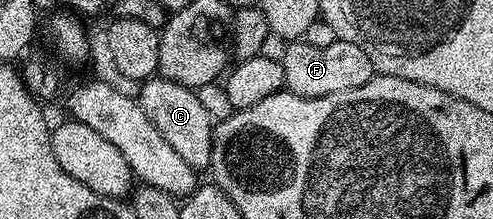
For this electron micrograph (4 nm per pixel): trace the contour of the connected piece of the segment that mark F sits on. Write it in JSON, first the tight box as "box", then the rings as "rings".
{"box":[279,40,374,98],"rings":[[[303,40],[287,43],[284,55],[279,55],[279,62],[284,69],[284,86],[293,94],[304,98],[330,96],[350,88],[358,88],[374,77],[370,56],[358,44],[336,41],[330,48],[314,48],[314,44]]]}

